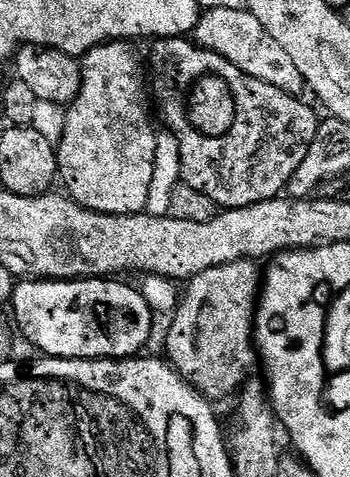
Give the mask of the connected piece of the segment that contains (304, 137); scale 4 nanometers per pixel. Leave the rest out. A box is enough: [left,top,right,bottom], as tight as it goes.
[150,38,318,209]

